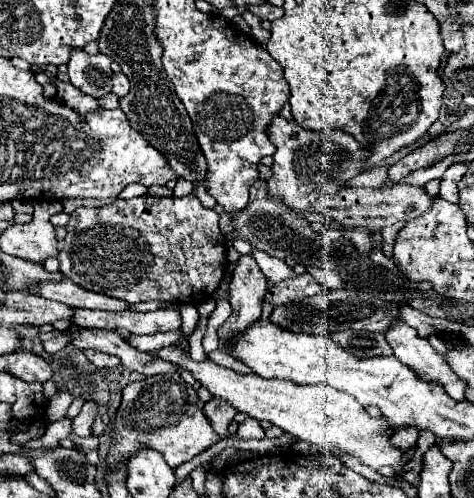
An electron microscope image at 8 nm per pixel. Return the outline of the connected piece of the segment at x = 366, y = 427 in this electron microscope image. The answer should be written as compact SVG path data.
M171 346L153 354L163 360L171 360L173 364L177 364L177 368L191 370L195 380L209 388L213 396L227 400L233 408L237 408L239 412L247 412L255 420L267 420L279 426L283 432L293 434L295 440L313 442L323 448L339 448L377 470L381 466L393 466L395 472L401 474L401 470L405 468L405 462L401 460L403 452L389 444L393 426L385 418L371 420L365 414L365 408L345 392L339 392L331 386L297 386L287 380L269 380L255 374L237 374L209 360L193 362L189 354Z

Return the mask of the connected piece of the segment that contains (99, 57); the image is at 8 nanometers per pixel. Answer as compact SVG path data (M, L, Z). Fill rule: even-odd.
M73 50L67 64L69 78L75 88L93 98L101 98L111 92L111 64L113 58L107 54L87 54L85 50Z

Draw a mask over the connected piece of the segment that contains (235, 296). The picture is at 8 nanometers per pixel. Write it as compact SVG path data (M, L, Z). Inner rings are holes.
M251 254L241 256L233 270L233 280L229 284L233 314L217 330L221 336L219 344L233 342L233 338L237 338L237 334L241 334L245 326L251 326L261 316L261 302L265 292L267 278L261 272L259 264Z

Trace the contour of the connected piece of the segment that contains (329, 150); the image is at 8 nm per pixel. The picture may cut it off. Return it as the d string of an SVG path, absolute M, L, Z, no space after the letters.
M277 114L271 126L267 126L267 136L277 148L271 166L273 176L267 180L269 196L279 198L297 212L315 212L313 202L319 196L337 194L337 190L347 188L347 182L367 168L369 152L343 130L321 134L317 130L305 130L297 126L295 120L287 120Z

